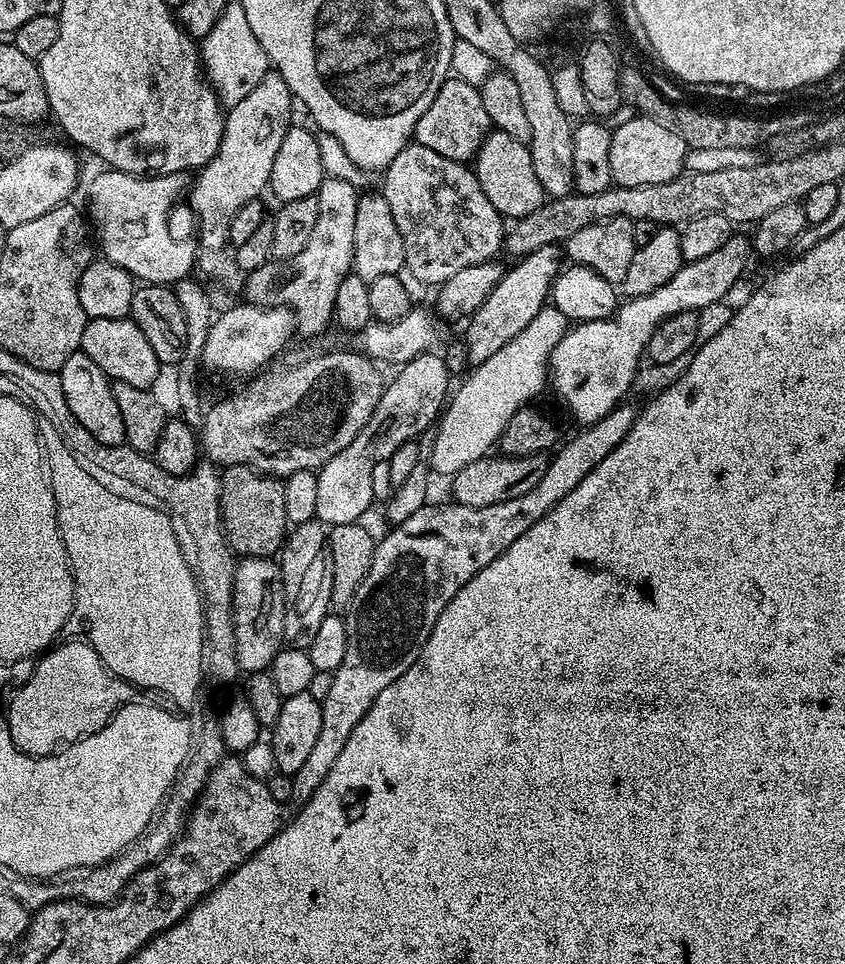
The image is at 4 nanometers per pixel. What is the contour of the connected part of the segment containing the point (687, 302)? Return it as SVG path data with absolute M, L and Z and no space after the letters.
M734 234L714 254L706 258L698 258L685 263L683 268L666 282L666 286L660 286L648 296L634 296L625 299L616 309L616 314L608 320L595 320L585 324L576 324L569 327L564 337L558 342L558 346L552 351L550 365L550 388L560 395L560 400L572 411L572 416L577 420L577 425L587 426L602 419L616 409L617 404L625 399L624 396L632 388L636 380L636 371L640 368L640 359L646 356L646 349L652 333L663 320L669 320L674 314L683 312L699 313L700 308L708 308L711 304L719 305L723 301L726 290L734 286L745 275L748 268L748 259L753 259L754 249L747 235Z

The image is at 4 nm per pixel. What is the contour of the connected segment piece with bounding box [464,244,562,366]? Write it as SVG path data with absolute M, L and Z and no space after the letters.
M555 244L542 246L542 250L534 250L534 254L519 257L513 268L509 267L499 282L490 290L486 302L478 306L478 310L467 317L468 329L464 332L464 344L468 347L469 365L475 366L486 362L486 358L498 354L502 346L506 346L530 322L534 322L534 314L538 314L550 300L550 289L556 281L556 274L562 267L562 252Z

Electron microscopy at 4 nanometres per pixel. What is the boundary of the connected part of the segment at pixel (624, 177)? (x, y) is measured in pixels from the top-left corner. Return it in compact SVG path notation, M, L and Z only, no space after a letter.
M636 114L625 124L615 125L610 142L610 170L616 184L622 186L654 186L654 182L670 182L685 171L684 159L689 146L666 126Z

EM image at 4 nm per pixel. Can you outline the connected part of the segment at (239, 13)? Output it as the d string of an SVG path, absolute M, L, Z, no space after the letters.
M239 2L228 3L218 22L214 22L214 30L202 37L198 47L205 77L225 109L242 102L270 70L266 50L262 50L258 38L254 38L254 30L250 30L250 22L246 22L246 10L242 10Z

